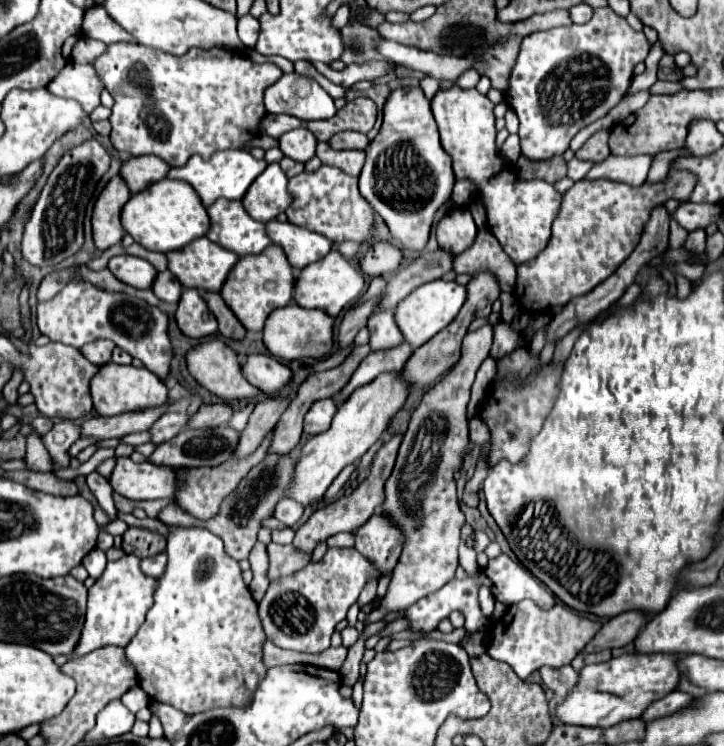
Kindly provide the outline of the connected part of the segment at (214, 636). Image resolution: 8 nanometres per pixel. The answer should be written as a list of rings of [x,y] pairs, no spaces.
[[[170,527],[170,535],[168,535],[168,545],[166,545],[166,553],[168,553],[168,565],[166,571],[162,573],[162,577],[158,579],[158,587],[154,593],[154,605],[146,615],[146,621],[142,623],[142,627],[138,629],[138,633],[132,637],[132,641],[126,647],[126,657],[136,665],[138,669],[138,683],[140,687],[158,703],[168,703],[188,715],[192,713],[200,713],[204,709],[210,707],[220,707],[220,705],[246,705],[248,697],[252,697],[252,689],[256,689],[256,685],[260,683],[260,679],[266,673],[266,667],[262,665],[262,645],[264,645],[264,631],[256,613],[256,601],[252,599],[248,587],[242,581],[242,569],[238,565],[236,559],[232,559],[226,549],[224,549],[224,541],[210,533],[208,529],[200,529],[200,527],[192,527],[192,529],[182,529],[182,527]]]

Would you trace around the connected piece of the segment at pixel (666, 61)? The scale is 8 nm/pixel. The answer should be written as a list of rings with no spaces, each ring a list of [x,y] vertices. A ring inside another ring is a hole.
[[[664,53],[660,63],[658,63],[658,79],[666,79],[666,81],[680,81],[682,73],[680,69],[674,65],[674,57]]]

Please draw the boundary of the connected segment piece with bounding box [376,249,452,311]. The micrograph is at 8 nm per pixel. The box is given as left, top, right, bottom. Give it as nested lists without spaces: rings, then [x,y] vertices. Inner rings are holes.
[[[442,249],[416,257],[408,267],[400,269],[394,279],[390,279],[390,283],[386,285],[384,301],[380,301],[376,311],[394,309],[416,287],[442,277],[450,269],[452,269],[452,255],[444,253]]]

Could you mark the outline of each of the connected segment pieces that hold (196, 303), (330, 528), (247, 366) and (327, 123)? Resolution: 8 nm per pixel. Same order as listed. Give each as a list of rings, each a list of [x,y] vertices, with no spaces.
[[[186,289],[182,293],[176,309],[176,323],[184,335],[194,339],[208,337],[218,331],[216,317],[212,317],[210,309],[204,305],[204,299],[196,289]]]
[[[394,435],[388,443],[384,443],[384,445],[378,449],[366,481],[362,481],[362,483],[358,485],[358,489],[352,491],[350,497],[340,497],[340,499],[336,499],[336,501],[328,503],[326,507],[322,507],[322,509],[318,509],[318,511],[312,513],[312,517],[310,517],[310,519],[296,531],[296,535],[294,535],[294,547],[296,547],[298,551],[310,555],[310,553],[316,549],[316,545],[318,545],[318,543],[324,543],[328,537],[332,537],[332,535],[336,535],[336,533],[340,533],[340,531],[354,533],[358,527],[362,527],[362,525],[382,507],[382,503],[384,503],[384,499],[386,499],[386,497],[384,497],[384,483],[386,483],[386,479],[388,479],[390,473],[392,473],[392,467],[394,467],[394,461],[396,461],[396,453],[398,453],[400,441],[402,441],[402,437],[400,437],[400,435]]]
[[[248,355],[244,361],[244,375],[268,397],[280,395],[292,379],[292,371],[270,355]]]
[[[356,97],[348,101],[338,113],[324,121],[310,121],[306,127],[316,135],[318,141],[328,141],[340,131],[368,133],[376,123],[376,103],[368,97]]]

